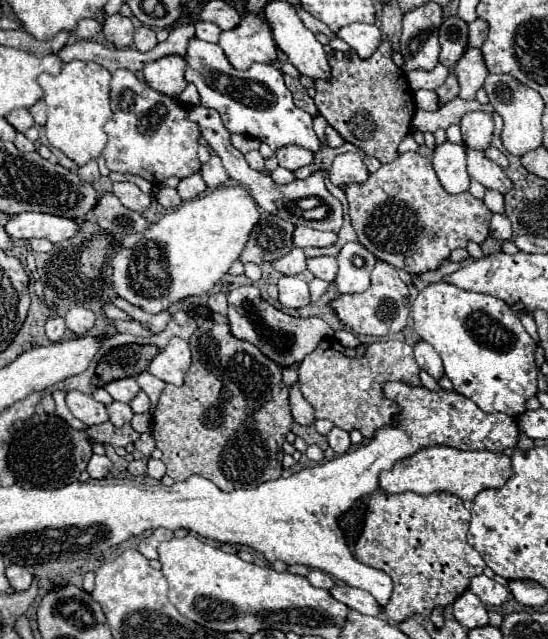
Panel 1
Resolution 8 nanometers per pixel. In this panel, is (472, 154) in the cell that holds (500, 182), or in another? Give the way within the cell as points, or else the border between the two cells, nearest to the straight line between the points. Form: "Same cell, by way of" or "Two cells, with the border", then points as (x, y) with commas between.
Same cell, by way of (497, 183)

